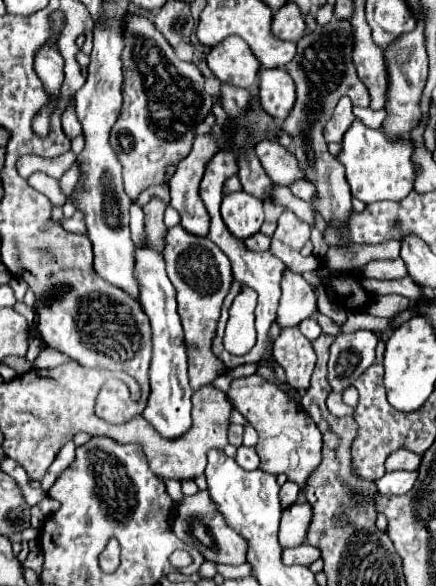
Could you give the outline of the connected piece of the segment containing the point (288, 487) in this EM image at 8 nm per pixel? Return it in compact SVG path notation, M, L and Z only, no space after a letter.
M289 480L281 486L281 506L283 508L287 508L287 506L291 506L293 502L297 502L299 500L299 492L301 492L301 488L299 486L295 486L295 484L291 484Z

